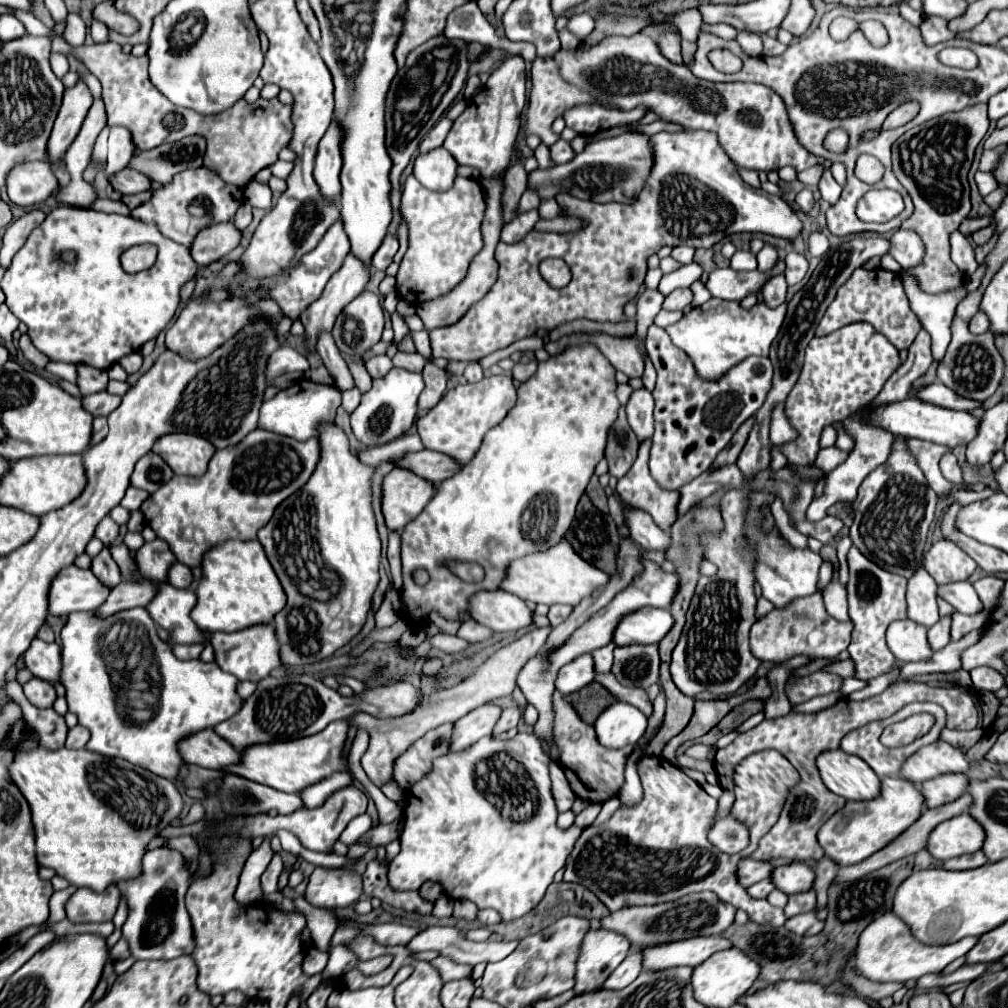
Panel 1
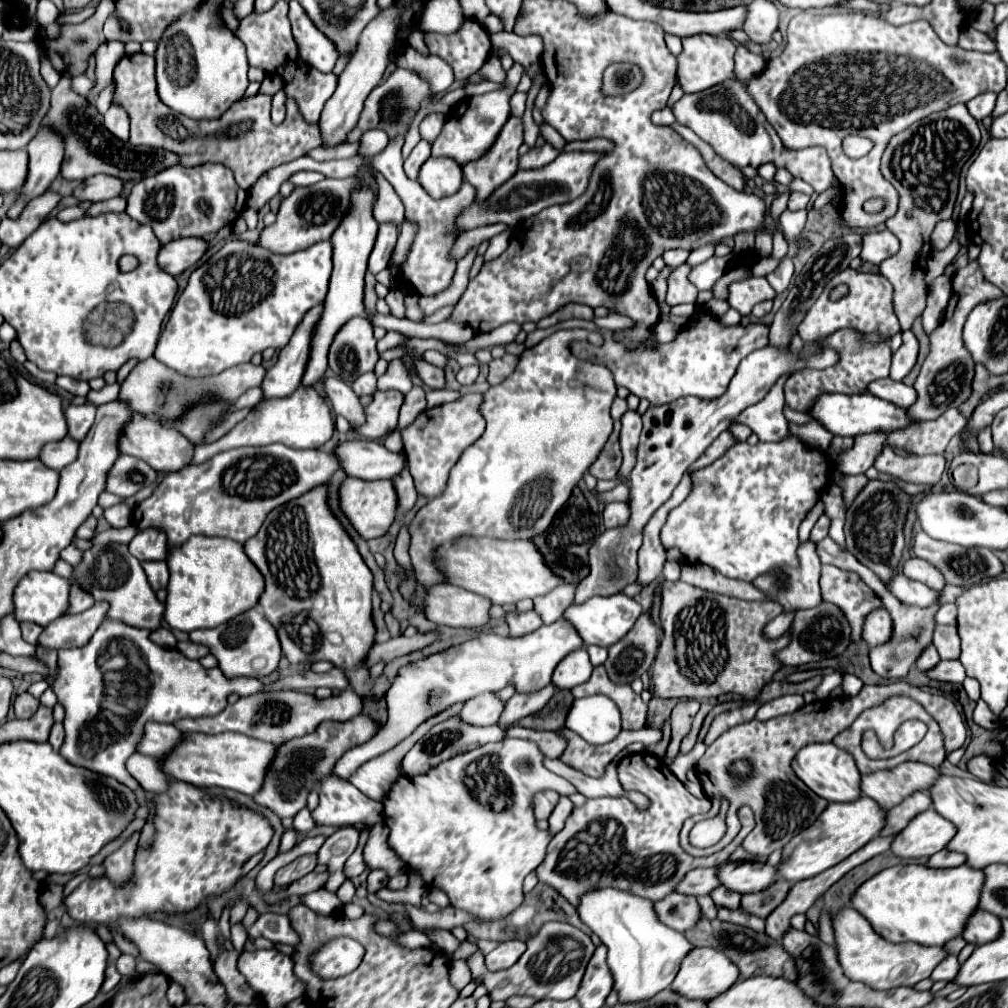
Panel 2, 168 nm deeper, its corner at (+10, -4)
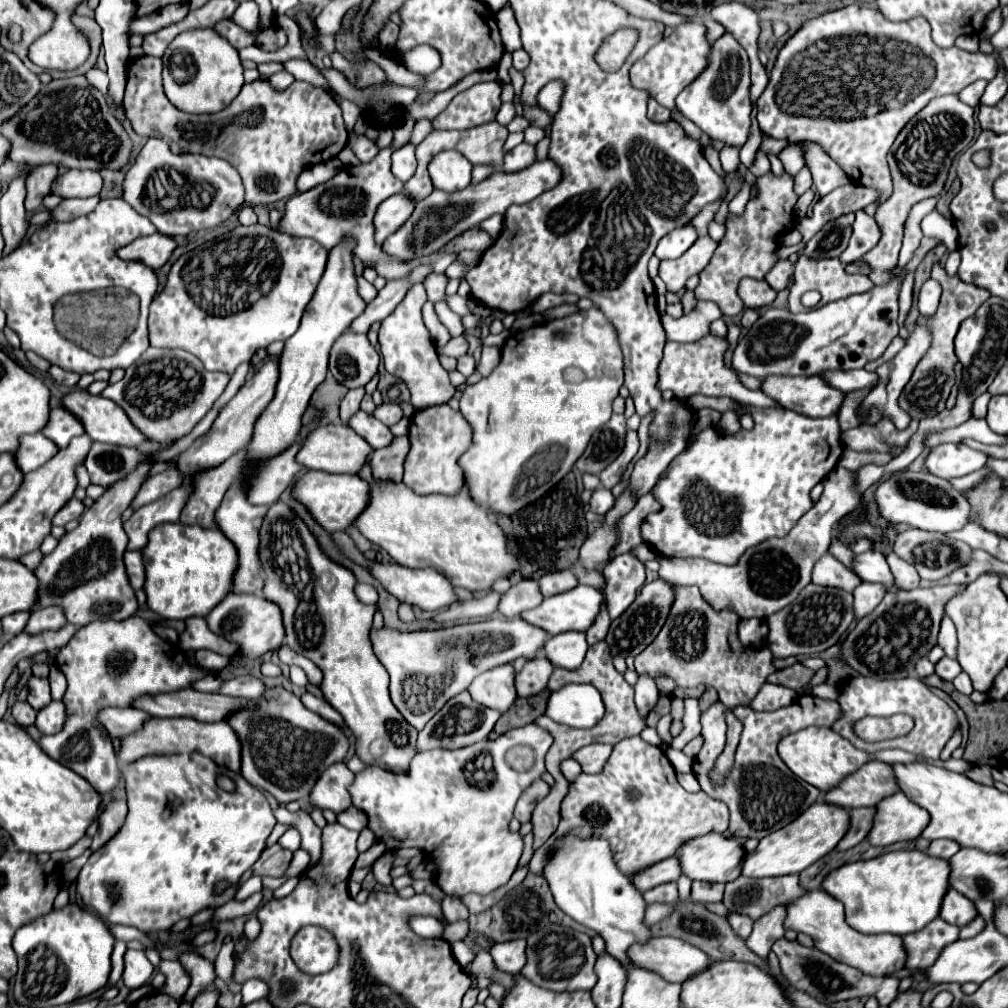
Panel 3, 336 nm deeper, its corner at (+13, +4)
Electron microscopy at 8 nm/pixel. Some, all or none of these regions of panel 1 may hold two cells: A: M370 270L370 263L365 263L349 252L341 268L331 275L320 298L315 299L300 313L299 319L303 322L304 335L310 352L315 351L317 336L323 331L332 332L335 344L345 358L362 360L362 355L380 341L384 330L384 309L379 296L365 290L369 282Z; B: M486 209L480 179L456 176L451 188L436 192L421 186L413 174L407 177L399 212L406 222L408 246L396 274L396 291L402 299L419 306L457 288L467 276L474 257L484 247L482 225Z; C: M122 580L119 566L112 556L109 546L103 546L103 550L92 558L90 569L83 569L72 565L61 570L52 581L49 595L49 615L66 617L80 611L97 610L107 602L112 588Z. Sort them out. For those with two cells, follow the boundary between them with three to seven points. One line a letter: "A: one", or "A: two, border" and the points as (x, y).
A: two, border (364, 290), (339, 311), (331, 330)
B: one
C: two, border (90, 568), (103, 583), (111, 588)

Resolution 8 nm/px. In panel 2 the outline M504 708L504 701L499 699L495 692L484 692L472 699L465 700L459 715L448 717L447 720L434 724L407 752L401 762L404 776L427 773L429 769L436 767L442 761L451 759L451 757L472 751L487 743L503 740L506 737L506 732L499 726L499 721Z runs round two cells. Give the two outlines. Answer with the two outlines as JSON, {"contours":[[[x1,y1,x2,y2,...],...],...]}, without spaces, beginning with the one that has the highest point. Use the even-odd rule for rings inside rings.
{"contours":[[[484,692,465,700,460,716,466,723,477,726,498,725,504,708,504,701,495,692]],[[461,716,448,717,447,720,434,724,427,733,421,737,412,749,407,752,401,762,404,776,414,776,427,773,432,767,436,767,442,761,456,757,462,753,477,749,487,743,498,742,506,737,505,729,498,725,477,726,461,720]]]}

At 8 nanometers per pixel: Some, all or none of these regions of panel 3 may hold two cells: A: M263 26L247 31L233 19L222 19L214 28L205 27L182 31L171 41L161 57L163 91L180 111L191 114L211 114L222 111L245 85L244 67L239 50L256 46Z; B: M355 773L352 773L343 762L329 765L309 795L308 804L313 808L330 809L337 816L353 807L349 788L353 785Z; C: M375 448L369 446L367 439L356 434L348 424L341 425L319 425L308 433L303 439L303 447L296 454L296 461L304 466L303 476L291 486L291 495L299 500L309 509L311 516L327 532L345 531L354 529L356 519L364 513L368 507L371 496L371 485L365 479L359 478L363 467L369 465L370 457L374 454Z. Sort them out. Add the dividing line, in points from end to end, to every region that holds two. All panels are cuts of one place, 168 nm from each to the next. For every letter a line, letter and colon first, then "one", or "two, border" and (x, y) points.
A: two, border (213, 29), (226, 39), (238, 50)
B: one
C: two, border (306, 470), (319, 469), (327, 472), (358, 475)

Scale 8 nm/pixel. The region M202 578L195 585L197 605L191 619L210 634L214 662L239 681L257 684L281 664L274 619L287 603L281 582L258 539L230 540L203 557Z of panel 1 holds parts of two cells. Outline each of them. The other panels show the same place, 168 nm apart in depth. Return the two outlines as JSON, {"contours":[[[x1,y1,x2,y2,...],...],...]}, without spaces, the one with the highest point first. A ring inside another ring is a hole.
{"contours":[[[258,539,250,541,230,540,217,545,203,557,202,569,202,578,194,587,197,605,191,611,191,619,204,632,232,634,232,632,248,630,249,627,274,624,274,619,287,603,285,590,283,590,283,586,281,586,281,582]],[[274,624,249,627,248,630,232,632,215,632,210,634,210,644,214,650,214,662,225,673,230,673,239,681,252,681,257,684,268,677,273,669,281,664,278,641]]]}

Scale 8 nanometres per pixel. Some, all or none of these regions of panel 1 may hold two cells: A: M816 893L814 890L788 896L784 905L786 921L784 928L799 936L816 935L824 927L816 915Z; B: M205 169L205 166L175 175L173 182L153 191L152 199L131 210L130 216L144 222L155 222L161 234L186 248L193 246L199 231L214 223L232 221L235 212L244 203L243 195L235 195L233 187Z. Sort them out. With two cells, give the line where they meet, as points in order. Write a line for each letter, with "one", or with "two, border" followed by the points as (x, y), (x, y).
A: two, border (814, 910), (800, 912), (786, 918)
B: one

